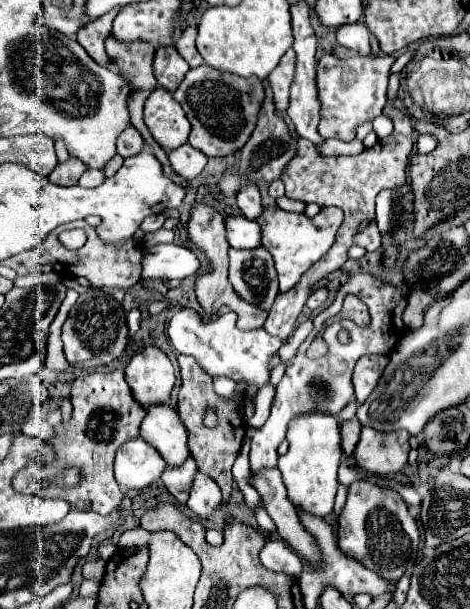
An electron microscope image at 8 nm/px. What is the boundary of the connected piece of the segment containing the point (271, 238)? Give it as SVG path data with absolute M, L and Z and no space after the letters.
M264 208L256 222L262 226L262 246L274 256L278 278L280 278L280 292L288 292L294 288L302 274L310 270L314 262L318 262L334 244L338 226L342 224L342 210L340 208L322 208L320 214L308 218L306 214L284 212L280 208Z

